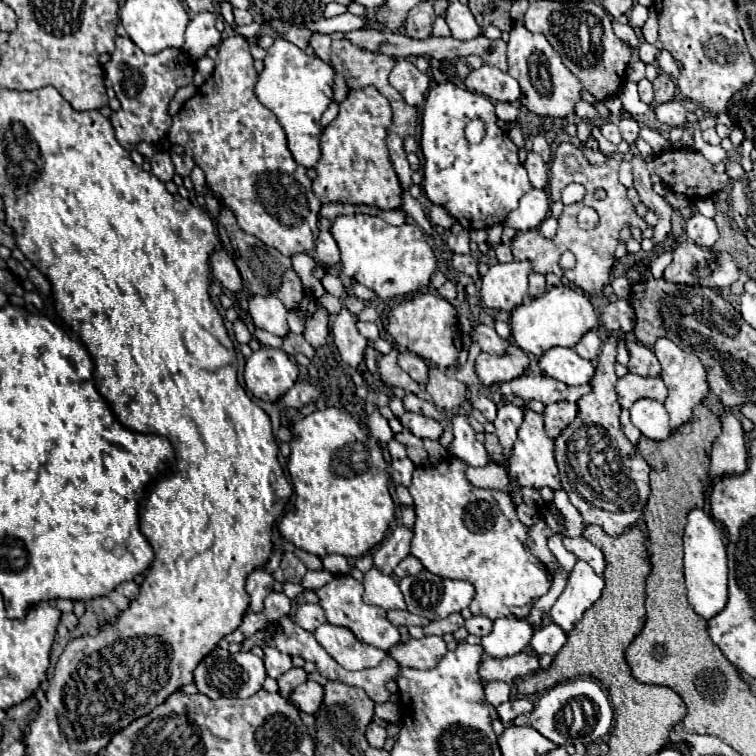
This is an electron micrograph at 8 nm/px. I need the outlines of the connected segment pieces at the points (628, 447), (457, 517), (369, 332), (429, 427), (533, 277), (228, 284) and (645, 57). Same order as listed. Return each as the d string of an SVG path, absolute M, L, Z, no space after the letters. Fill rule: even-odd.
M612 331L604 341L598 355L596 375L590 381L592 393L578 401L576 419L556 439L556 461L562 489L580 511L584 523L596 523L608 535L620 535L626 527L632 527L642 515L650 494L650 467L620 429L620 405L614 391L618 379L614 373L616 345L620 339L624 339L624 333Z
M446 457L414 469L410 495L414 497L416 527L412 555L442 579L464 579L476 587L470 611L488 619L526 617L552 581L544 563L526 547L528 527L520 523L514 493L480 489L466 479L466 463ZM526 529L526 535L524 535Z
M356 321L356 327L358 327L358 331L360 331L368 341L376 341L376 339L380 337L376 323L362 323L362 321Z
M406 411L402 417L400 417L400 423L404 427L408 427L412 433L416 433L416 437L424 439L438 439L442 435L442 425L426 415L418 415L418 413L410 413Z
M530 273L530 297L538 297L546 291L546 277L540 275L540 273Z
M216 251L210 257L210 265L212 265L212 273L214 277L232 293L242 289L242 277L238 273L238 267L234 265L232 257L226 251Z
M640 43L640 47L638 47L638 57L644 63L654 63L656 61L656 53L658 53L658 49L654 45L650 45L650 43Z

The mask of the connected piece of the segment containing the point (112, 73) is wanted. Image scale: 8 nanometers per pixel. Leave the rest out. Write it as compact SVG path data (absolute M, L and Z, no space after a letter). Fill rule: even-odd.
M116 37L116 51L112 53L112 59L104 65L104 69L106 77L114 85L116 97L122 103L122 109L110 117L116 129L118 143L124 149L132 151L140 141L158 143L162 137L166 137L172 125L168 105L180 87L192 83L194 63L190 61L190 57L184 55L180 49L164 49L160 53L148 55L140 47L136 47L130 39Z

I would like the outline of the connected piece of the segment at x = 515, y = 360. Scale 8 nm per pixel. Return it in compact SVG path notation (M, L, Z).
M510 345L504 357L488 353L480 353L476 357L476 375L480 377L480 383L484 387L512 381L514 377L520 377L526 371L526 367L528 367L528 357L516 345Z

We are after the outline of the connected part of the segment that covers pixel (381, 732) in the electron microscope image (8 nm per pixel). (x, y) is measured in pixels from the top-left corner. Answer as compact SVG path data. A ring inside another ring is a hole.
M370 723L368 725L368 729L366 729L366 739L368 739L368 743L372 745L372 747L376 747L376 749L382 749L384 747L384 741L386 741L386 729L382 727L382 725L378 725L378 723Z

